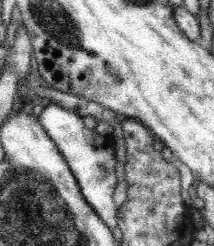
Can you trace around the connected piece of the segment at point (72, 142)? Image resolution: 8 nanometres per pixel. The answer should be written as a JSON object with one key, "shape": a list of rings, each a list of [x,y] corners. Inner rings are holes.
{"shape":[[[44,101],[44,108],[36,117],[38,124],[42,126],[43,131],[50,137],[50,140],[62,154],[67,166],[70,167],[71,174],[78,182],[82,196],[87,203],[94,209],[94,212],[104,221],[110,229],[115,225],[115,211],[117,207],[111,201],[111,193],[115,187],[115,157],[113,157],[113,145],[111,145],[111,135],[97,135],[87,131],[84,123],[81,123],[81,116],[74,111],[66,110],[54,102]]]}

